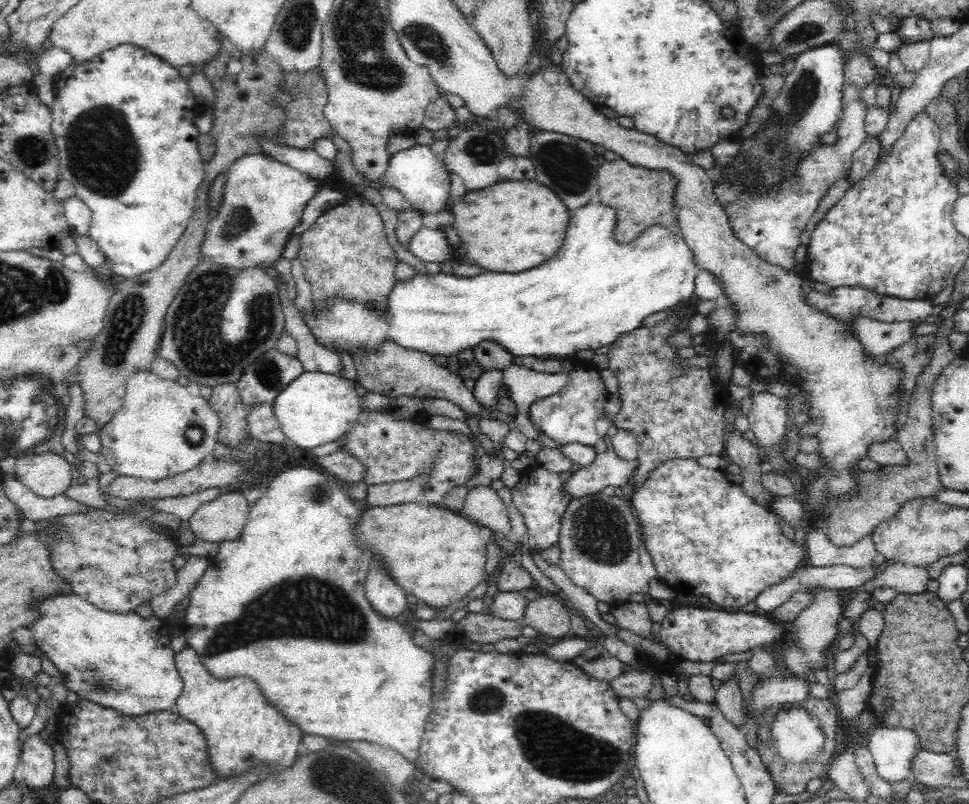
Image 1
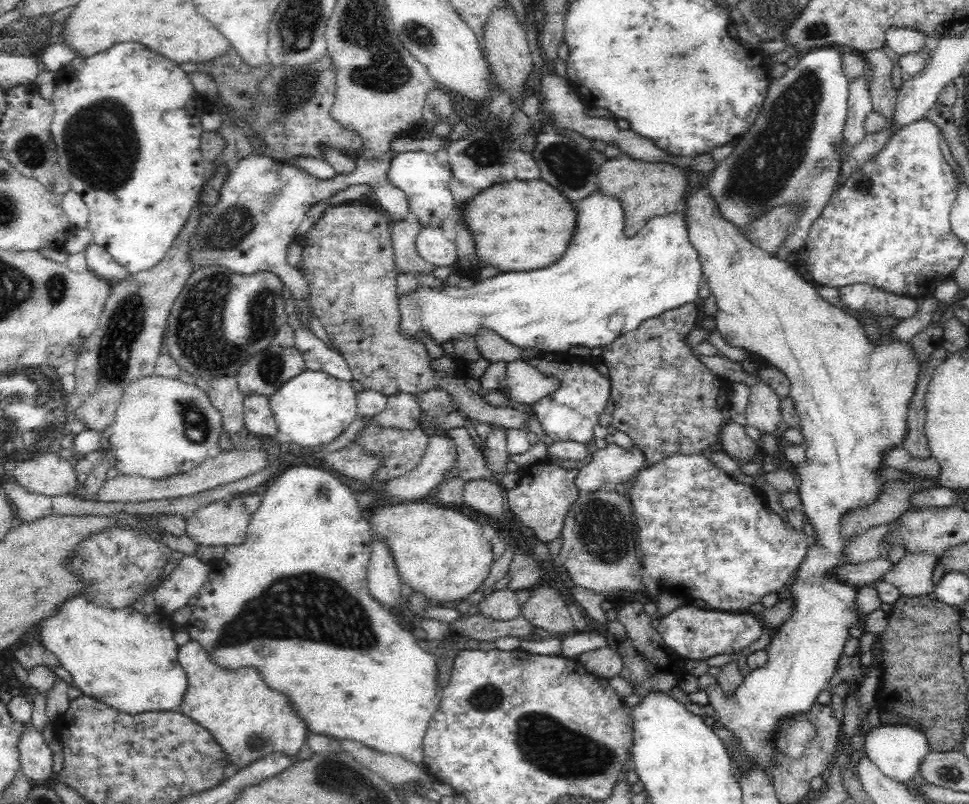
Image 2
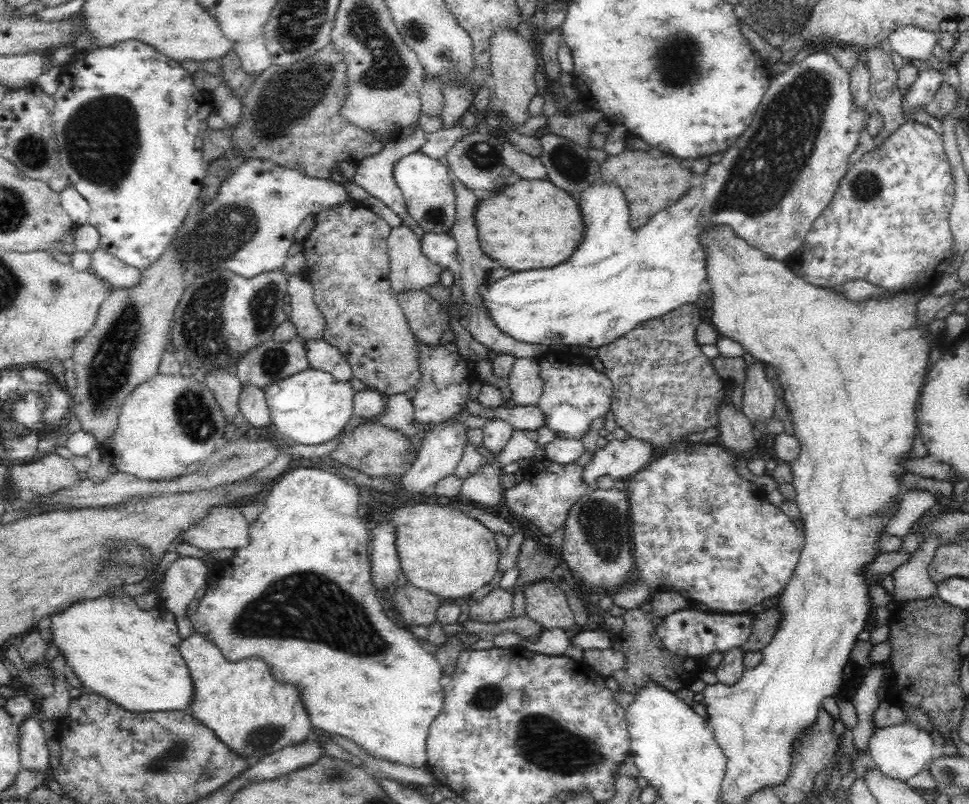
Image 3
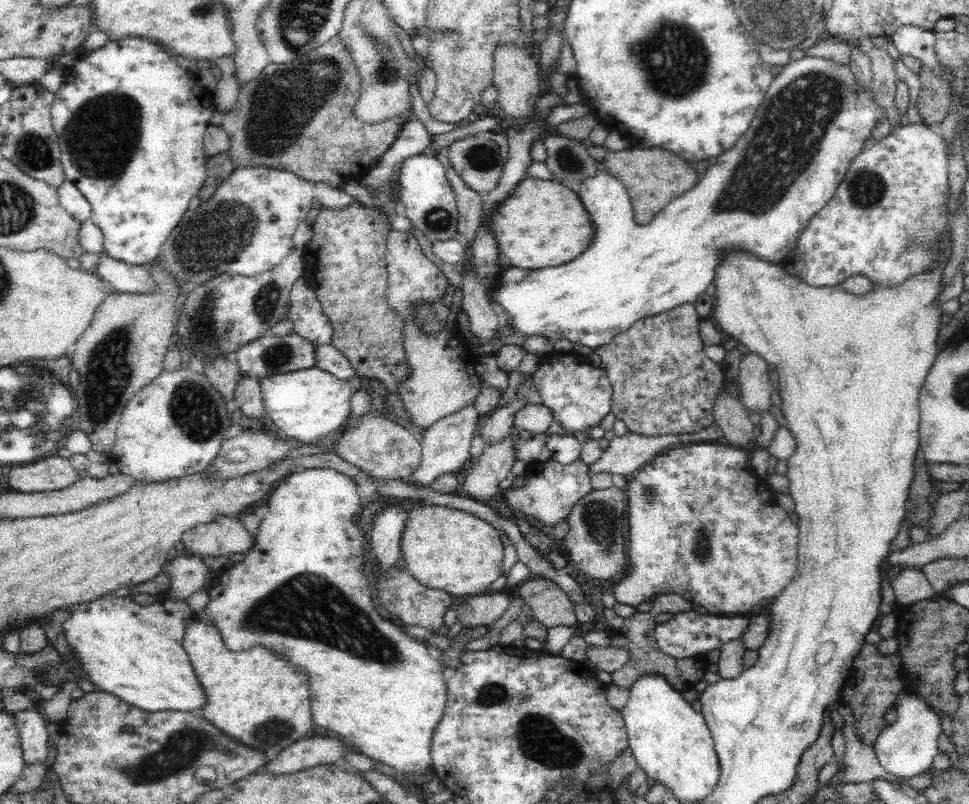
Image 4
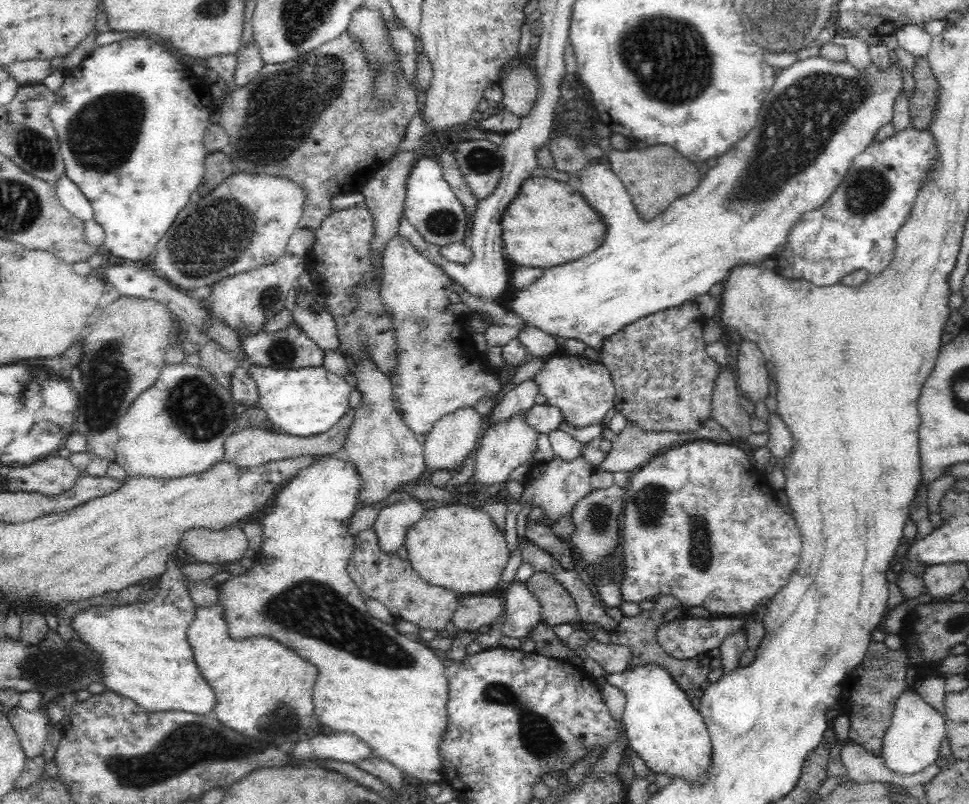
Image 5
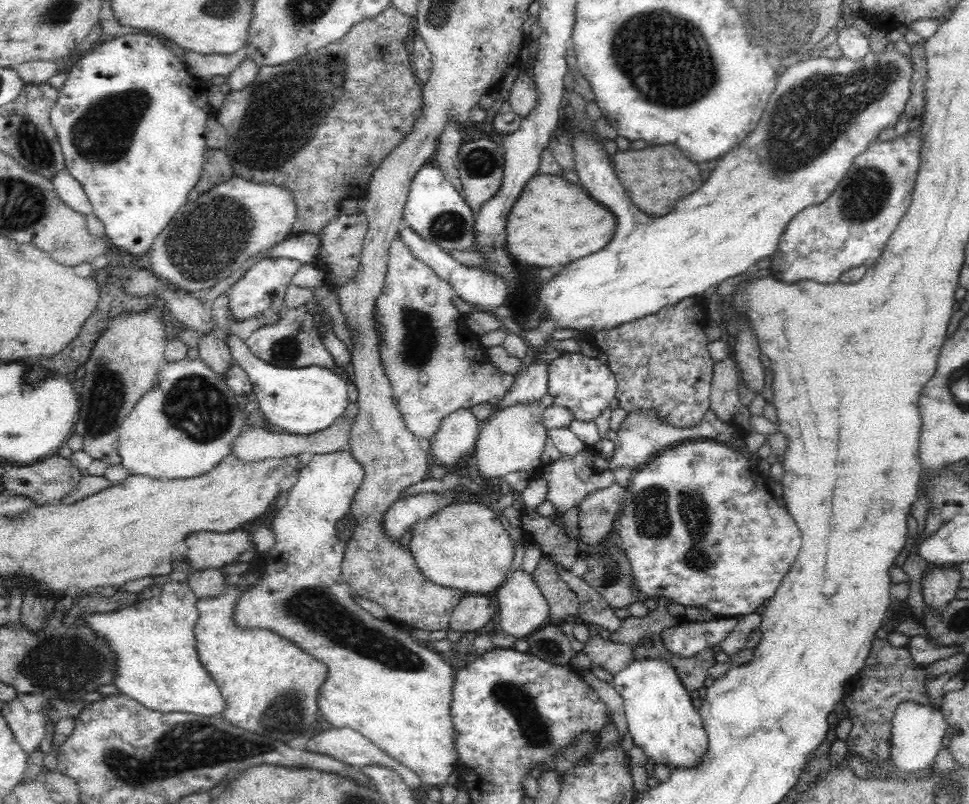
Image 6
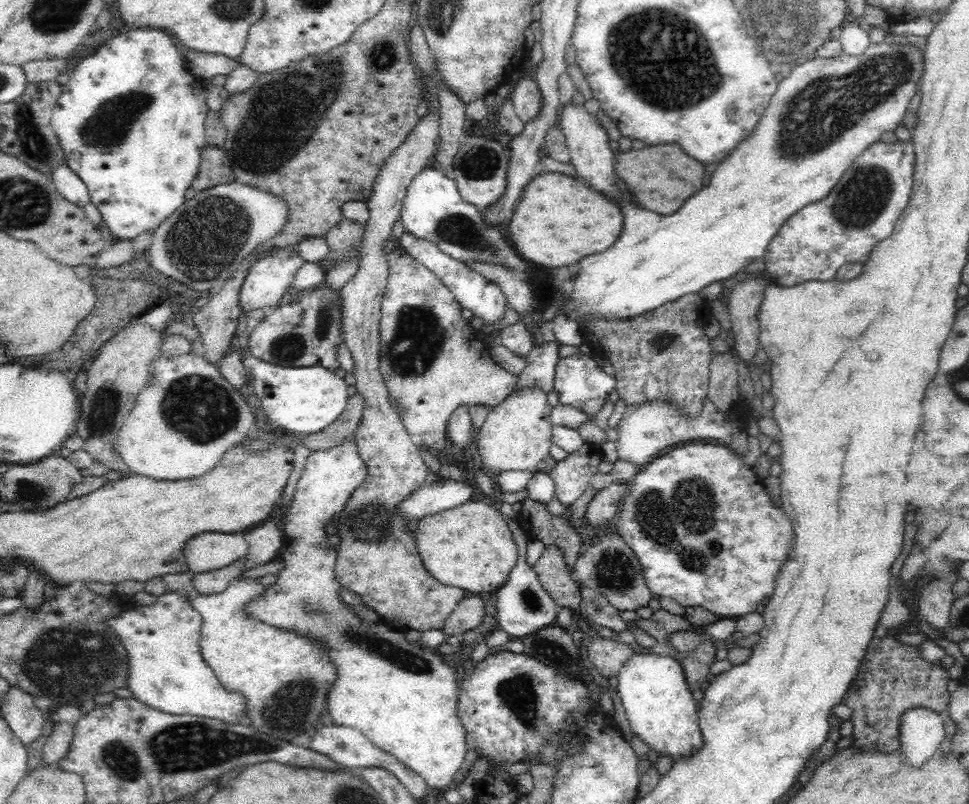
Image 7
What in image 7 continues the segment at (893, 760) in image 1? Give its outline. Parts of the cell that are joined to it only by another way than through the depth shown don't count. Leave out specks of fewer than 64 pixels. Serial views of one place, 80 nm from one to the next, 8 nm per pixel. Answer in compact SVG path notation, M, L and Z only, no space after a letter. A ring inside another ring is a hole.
M928 707L910 708L900 716L898 733L898 752L904 757L905 764L920 768L939 752L940 744L945 740L944 721Z

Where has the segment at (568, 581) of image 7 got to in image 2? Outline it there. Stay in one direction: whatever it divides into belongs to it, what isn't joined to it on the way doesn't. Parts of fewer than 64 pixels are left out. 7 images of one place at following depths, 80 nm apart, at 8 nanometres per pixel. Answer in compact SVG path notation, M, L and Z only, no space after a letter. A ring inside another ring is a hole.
M545 583L531 592L521 608L521 614L532 626L550 633L566 633L573 626L566 602L558 591Z

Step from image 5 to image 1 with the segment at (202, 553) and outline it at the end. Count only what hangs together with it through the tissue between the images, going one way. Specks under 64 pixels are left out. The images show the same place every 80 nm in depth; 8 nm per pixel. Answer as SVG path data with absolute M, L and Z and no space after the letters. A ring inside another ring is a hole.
M225 491L203 504L188 521L195 538L206 542L236 541L246 522L250 505L239 491Z

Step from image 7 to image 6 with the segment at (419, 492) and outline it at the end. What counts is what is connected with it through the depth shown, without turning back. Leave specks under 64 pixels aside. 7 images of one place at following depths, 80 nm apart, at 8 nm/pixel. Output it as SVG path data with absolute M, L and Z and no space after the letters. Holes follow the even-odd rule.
M449 491L426 492L405 499L399 498L383 514L384 532L388 532L388 536L396 536L396 540L400 540L414 522L426 520L430 514L450 505L452 500L454 498Z

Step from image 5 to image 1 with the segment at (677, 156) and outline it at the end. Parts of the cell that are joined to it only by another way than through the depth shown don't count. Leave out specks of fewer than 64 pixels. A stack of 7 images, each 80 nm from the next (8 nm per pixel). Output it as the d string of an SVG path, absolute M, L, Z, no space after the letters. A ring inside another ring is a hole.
M621 158L599 165L597 183L597 200L616 211L616 223L612 230L614 240L630 243L654 225L662 225L668 231L678 231L674 197L672 197L676 188L676 179L668 171L636 167Z

